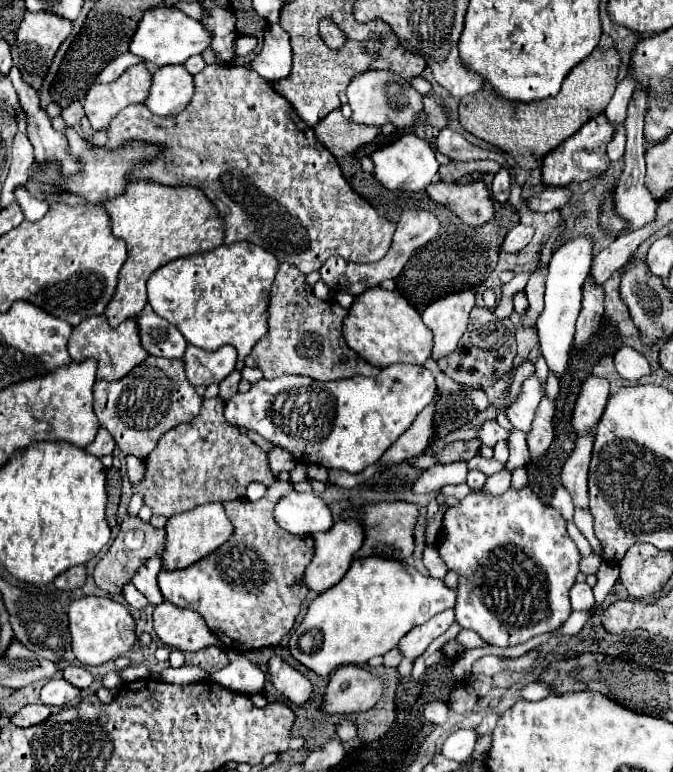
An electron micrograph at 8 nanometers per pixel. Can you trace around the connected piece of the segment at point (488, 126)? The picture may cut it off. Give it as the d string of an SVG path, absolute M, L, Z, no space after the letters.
M596 46L594 52L584 62L574 66L572 72L564 78L558 96L528 104L524 102L516 104L506 98L500 98L494 90L486 88L460 100L458 108L460 124L464 126L466 132L510 154L520 168L524 170L540 168L548 152L552 152L558 144L570 138L584 122L588 122L592 116L600 114L606 108L616 90L618 66L620 54L616 48Z

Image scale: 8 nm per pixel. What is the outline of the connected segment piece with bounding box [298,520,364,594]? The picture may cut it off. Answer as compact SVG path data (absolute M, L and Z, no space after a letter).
M344 520L334 522L334 526L328 532L320 532L314 536L314 558L308 564L308 568L304 570L304 574L302 574L304 578L300 578L298 582L314 594L326 592L336 582L340 582L340 578L348 572L352 556L362 546L362 540L364 540L364 532L360 530L358 522L344 522Z

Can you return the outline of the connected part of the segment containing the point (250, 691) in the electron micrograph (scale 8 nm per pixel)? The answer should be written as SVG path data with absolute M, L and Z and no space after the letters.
M224 648L224 652L226 652L230 664L226 668L222 668L220 672L212 674L212 680L216 680L224 688L230 688L232 692L244 692L246 696L260 694L268 680L266 672L258 664L248 660L244 654L238 654L238 652L232 652L226 648Z

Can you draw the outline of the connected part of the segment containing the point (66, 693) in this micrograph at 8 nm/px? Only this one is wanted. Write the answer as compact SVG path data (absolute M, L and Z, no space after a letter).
M52 678L48 684L44 684L40 698L46 706L58 708L58 706L66 706L68 702L78 698L78 694L80 694L80 690L74 688L72 684L68 684L64 678Z

